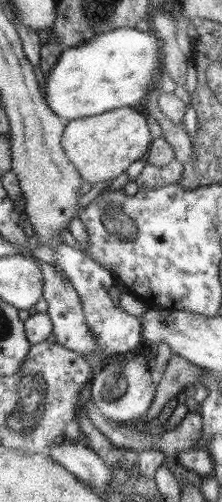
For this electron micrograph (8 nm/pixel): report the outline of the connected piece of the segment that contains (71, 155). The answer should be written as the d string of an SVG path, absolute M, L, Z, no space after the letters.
M114 108L103 114L68 121L62 134L61 147L83 180L89 184L111 181L136 160L144 160L153 137L142 109Z

